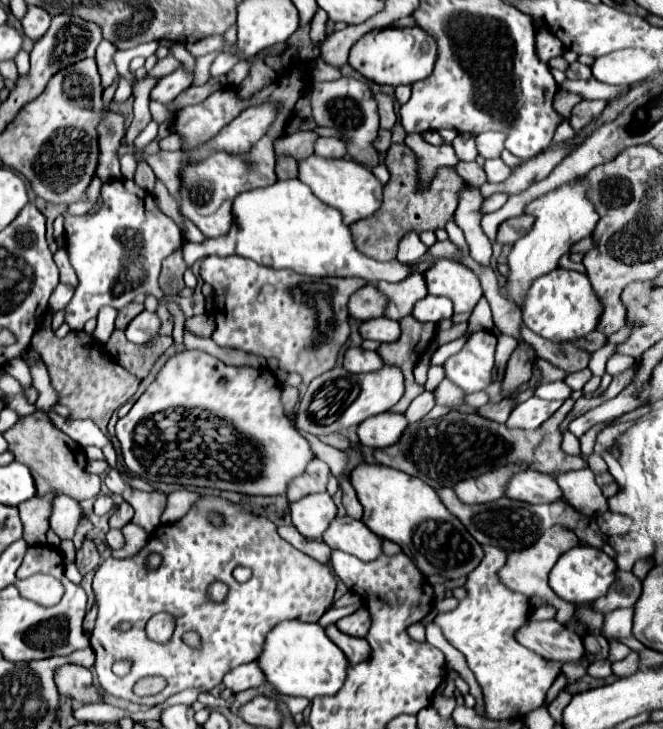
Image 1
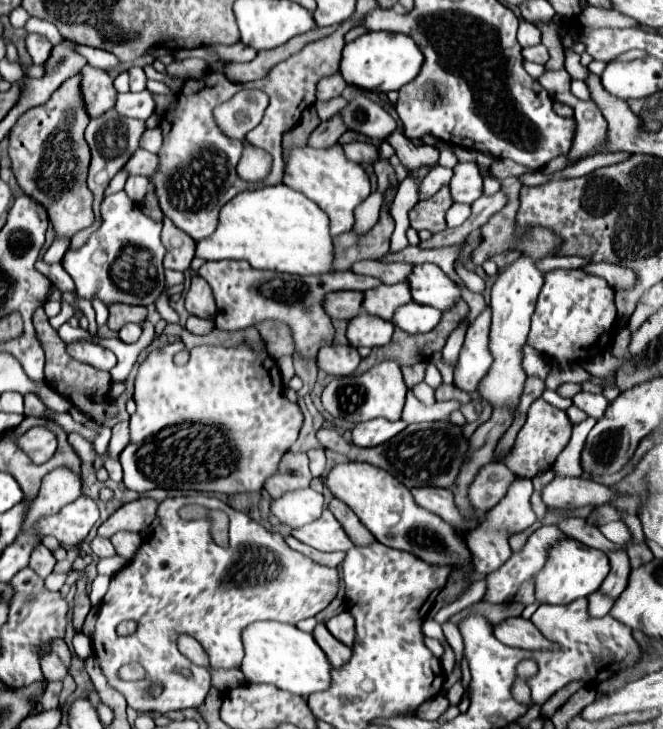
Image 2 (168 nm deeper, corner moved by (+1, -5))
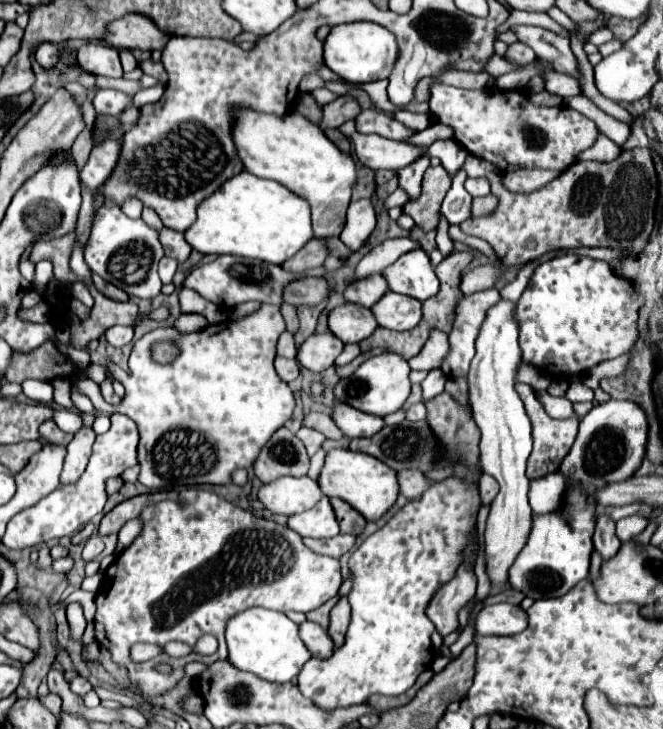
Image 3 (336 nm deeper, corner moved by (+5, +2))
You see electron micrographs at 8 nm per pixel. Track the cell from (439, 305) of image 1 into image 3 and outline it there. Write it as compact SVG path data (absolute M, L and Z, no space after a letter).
M387 292L379 302L371 306L371 312L379 326L389 330L411 330L419 324L421 304L415 298Z

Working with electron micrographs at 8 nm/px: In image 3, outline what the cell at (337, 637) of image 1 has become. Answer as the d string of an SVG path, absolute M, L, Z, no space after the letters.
M305 620L299 626L299 636L301 636L303 644L307 646L307 650L311 652L311 656L329 658L333 654L333 642L331 642L329 634L319 624Z

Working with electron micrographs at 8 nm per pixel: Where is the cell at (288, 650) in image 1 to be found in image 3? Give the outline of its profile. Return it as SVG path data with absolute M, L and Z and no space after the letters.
M249 608L227 620L225 640L229 650L229 662L241 670L253 672L269 682L293 680L303 664L311 658L299 638L299 626L291 622L283 612L267 608Z

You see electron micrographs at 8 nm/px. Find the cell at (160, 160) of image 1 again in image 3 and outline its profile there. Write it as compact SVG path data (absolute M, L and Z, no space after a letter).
M105 140L101 144L95 144L89 160L79 172L79 180L85 186L85 190L95 192L103 182L107 180L107 174L111 174L115 166L115 158L119 156L119 142L117 140Z

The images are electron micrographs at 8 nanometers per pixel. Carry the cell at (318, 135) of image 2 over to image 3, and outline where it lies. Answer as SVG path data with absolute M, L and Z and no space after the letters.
M339 96L337 100L325 104L323 110L323 120L321 120L321 128L337 128L347 120L355 120L361 112L359 102L353 96Z

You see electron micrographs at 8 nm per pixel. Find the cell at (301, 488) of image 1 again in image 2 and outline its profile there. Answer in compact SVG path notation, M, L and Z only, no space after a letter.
M285 453L283 461L279 463L279 473L271 477L265 485L265 491L273 497L279 499L289 491L295 489L305 489L311 483L311 473L309 473L309 461L305 453Z

